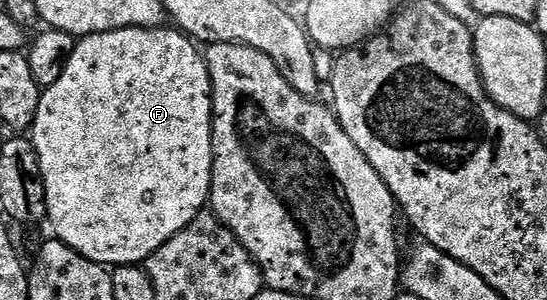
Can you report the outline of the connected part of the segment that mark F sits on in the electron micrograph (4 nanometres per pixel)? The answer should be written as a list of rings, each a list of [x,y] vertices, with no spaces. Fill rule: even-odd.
[[[178,28],[158,29],[118,29],[94,33],[76,40],[73,55],[61,71],[61,79],[53,87],[42,90],[37,119],[29,130],[29,140],[35,146],[41,167],[41,179],[47,200],[46,220],[51,221],[51,229],[56,238],[79,252],[87,260],[104,267],[139,265],[146,262],[157,247],[161,247],[173,235],[177,235],[198,213],[204,212],[211,196],[211,168],[213,167],[213,139],[211,138],[211,76],[200,46]]]

